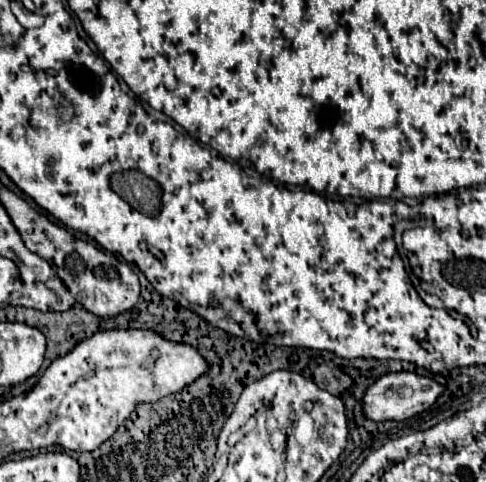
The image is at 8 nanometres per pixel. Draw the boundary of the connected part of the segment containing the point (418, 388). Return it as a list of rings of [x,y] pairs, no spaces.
[[[399,372],[399,374],[385,374],[381,376],[363,398],[363,412],[371,420],[407,420],[415,414],[421,414],[429,406],[435,404],[435,400],[445,392],[445,386],[435,382],[433,378],[419,376],[413,372]]]

